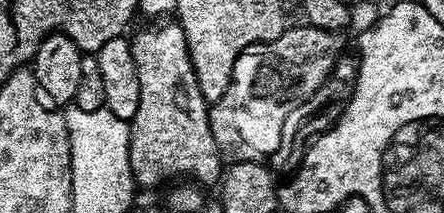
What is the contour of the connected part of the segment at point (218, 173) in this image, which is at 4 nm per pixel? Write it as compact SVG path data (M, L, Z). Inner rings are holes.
M168 20L163 24L148 24L145 30L131 35L130 41L134 68L138 68L138 112L134 112L129 125L130 168L137 187L160 186L173 180L191 180L204 188L215 187L222 177L222 155L208 123L210 104L202 96L202 88L198 88L198 76L190 60L186 32L179 21Z

